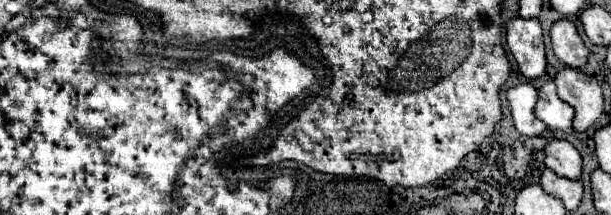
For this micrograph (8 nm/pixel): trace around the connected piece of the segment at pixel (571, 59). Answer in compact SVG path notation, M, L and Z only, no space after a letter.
M561 19L551 27L551 45L555 57L567 67L581 69L587 65L589 49L569 19Z

